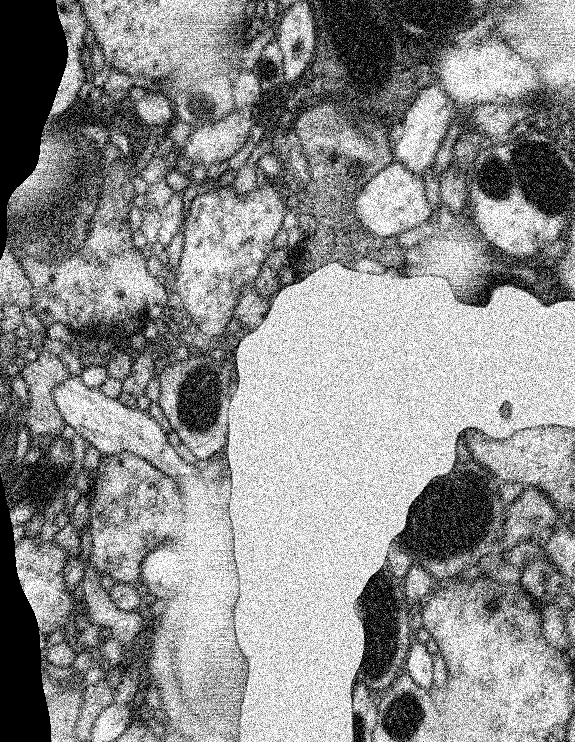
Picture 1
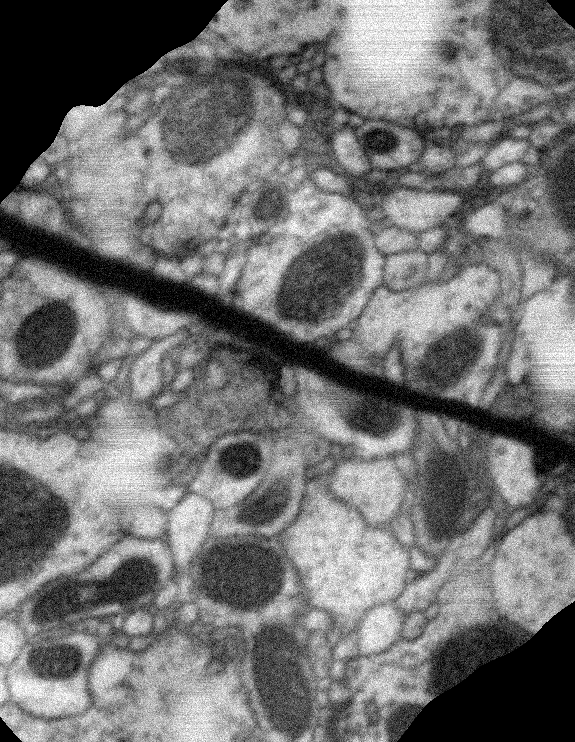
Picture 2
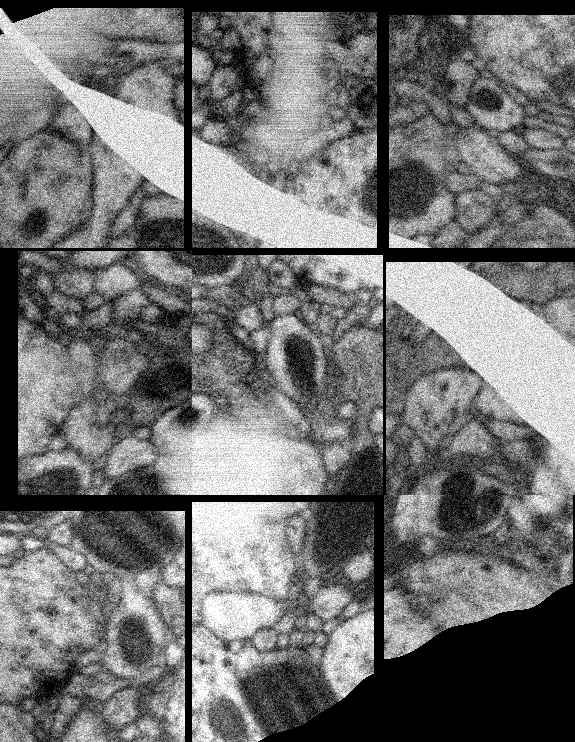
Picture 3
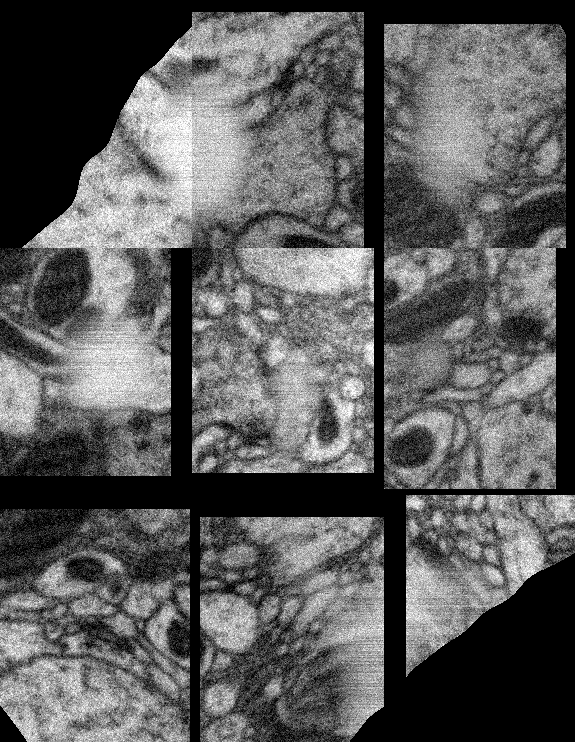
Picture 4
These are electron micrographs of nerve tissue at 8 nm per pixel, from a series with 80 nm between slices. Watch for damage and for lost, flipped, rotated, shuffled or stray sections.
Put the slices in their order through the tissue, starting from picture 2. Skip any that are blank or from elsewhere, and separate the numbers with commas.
2, 3, 1, 4

